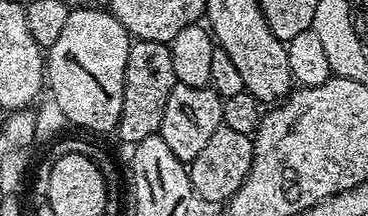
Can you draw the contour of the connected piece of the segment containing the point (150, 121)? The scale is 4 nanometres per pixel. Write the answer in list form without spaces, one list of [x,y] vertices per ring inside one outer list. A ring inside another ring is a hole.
[[[142,39],[130,42],[123,85],[123,111],[119,113],[116,138],[121,138],[126,145],[132,145],[143,141],[143,137],[158,134],[167,97],[171,97],[171,89],[176,83],[175,65],[171,65],[171,53],[167,43]]]

